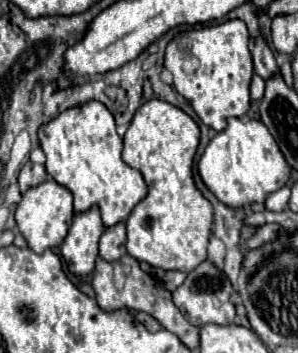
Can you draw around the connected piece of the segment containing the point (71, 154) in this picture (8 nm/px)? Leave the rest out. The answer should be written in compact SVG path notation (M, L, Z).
M97 100L67 108L43 124L39 128L39 144L47 158L45 168L49 176L71 190L75 210L85 212L91 204L97 204L107 228L125 220L147 192L141 172L121 160L123 140L115 130L115 118L107 106Z

